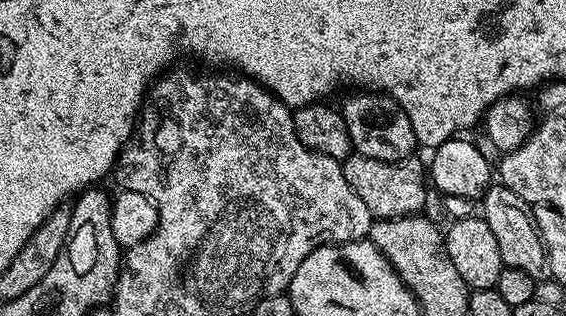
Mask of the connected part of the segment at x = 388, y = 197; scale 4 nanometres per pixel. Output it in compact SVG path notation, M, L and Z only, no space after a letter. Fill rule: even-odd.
M352 152L351 156L342 162L343 174L345 179L349 179L353 191L361 195L365 207L369 207L372 218L414 217L424 212L423 204L427 201L428 189L424 181L424 162L422 165L417 158L418 156L412 155L403 161L385 163L381 159L365 159L365 155Z

